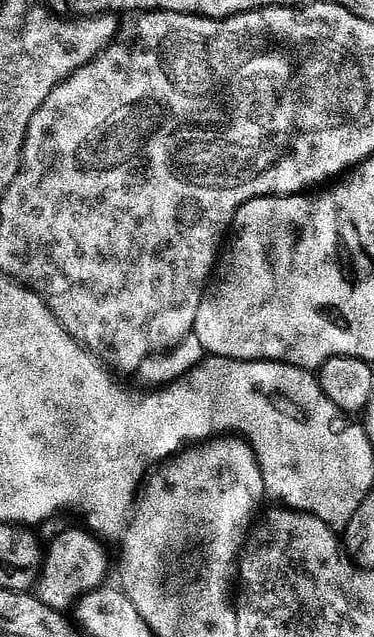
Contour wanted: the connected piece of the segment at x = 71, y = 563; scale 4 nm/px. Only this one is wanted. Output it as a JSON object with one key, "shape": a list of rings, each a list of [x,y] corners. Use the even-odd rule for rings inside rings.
{"shape":[[[83,528],[80,529],[68,529],[46,545],[44,559],[34,586],[34,595],[51,609],[71,610],[80,598],[105,584],[108,559],[104,555],[104,549],[96,542],[99,540],[93,534]]]}

